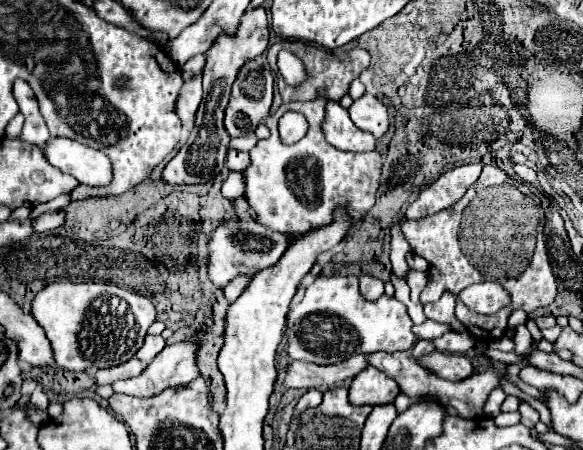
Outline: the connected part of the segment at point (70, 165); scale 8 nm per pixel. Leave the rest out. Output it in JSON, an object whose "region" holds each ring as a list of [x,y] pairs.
{"region":[[[52,137],[42,147],[42,153],[50,165],[74,175],[82,185],[108,185],[108,181],[112,181],[108,157],[74,139]]]}

